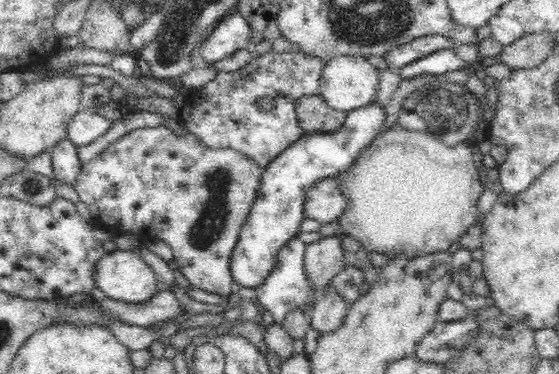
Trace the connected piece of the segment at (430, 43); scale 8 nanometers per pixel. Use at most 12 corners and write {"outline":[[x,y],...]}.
{"outline":[[437,34],[415,38],[383,56],[389,69],[425,58],[435,51],[454,49]]}

